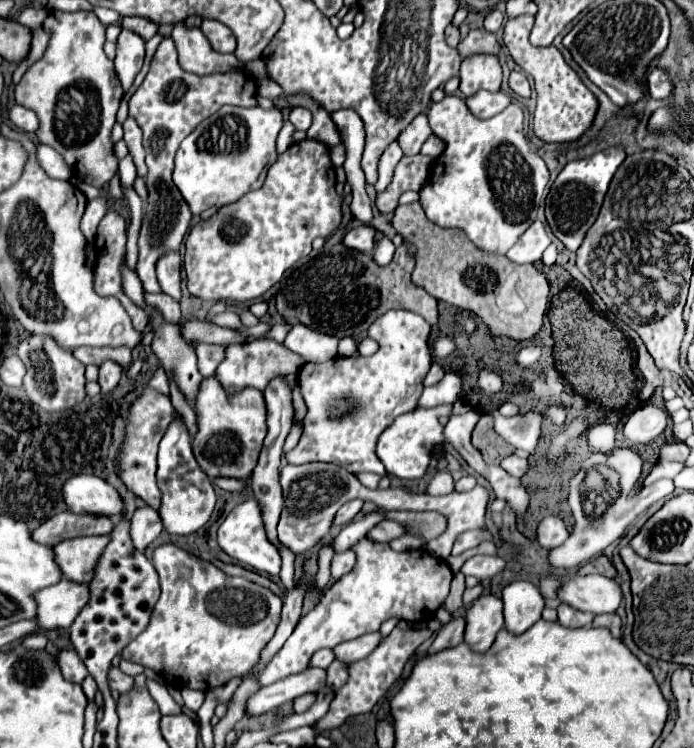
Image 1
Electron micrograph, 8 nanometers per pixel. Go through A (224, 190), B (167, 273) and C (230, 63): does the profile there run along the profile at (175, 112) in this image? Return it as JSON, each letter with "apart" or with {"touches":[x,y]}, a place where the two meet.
{"A":{"touches":[185,138]},"B":{"touches":[155,268]},"C":{"touches":[196,72]}}

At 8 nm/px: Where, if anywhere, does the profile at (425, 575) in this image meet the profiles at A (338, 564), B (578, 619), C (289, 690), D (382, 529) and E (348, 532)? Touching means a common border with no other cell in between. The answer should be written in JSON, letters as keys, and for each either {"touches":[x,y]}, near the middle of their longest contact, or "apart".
{"A":{"touches":[353,565]},"B":"apart","C":{"touches":[283,677]},"D":{"touches":[376,540]},"E":{"touches":[356,542]}}

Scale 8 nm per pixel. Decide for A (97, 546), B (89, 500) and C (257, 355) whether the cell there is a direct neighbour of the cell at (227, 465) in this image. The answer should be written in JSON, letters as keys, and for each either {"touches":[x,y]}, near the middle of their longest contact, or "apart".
{"A":"apart","B":"apart","C":{"touches":[239,389]}}

